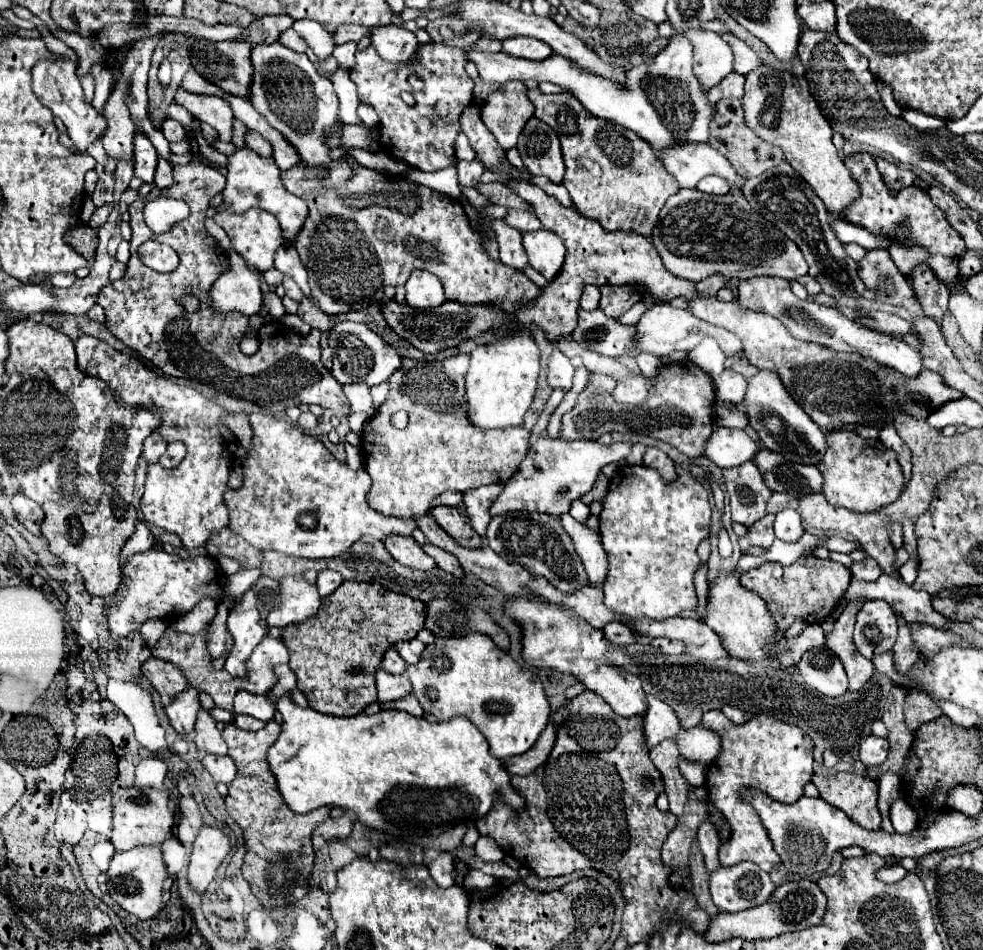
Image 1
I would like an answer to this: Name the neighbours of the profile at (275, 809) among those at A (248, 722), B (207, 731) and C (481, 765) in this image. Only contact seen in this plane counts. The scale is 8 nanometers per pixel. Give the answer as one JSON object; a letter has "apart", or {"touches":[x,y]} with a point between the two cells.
{"A":{"touches":[246,729]},"B":{"touches":[225,742]},"C":{"touches":[278,785]}}

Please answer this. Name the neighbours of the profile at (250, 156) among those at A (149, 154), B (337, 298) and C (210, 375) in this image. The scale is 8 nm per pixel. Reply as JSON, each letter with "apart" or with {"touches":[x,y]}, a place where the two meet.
{"A":"apart","B":{"touches":[300,198]},"C":{"touches":[225,181]}}

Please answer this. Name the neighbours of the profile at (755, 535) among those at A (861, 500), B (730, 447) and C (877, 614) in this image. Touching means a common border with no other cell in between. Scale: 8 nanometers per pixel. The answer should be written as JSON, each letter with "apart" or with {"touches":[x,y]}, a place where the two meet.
{"A":"apart","B":"apart","C":"apart"}

